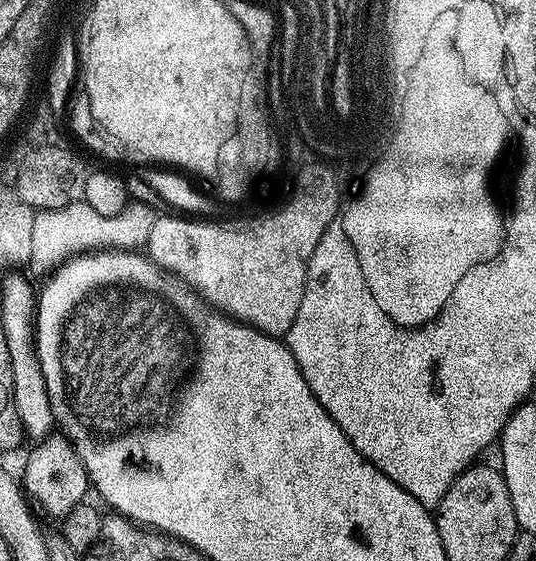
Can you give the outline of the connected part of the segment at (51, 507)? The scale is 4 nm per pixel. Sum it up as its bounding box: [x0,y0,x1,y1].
[20,436,91,520]

